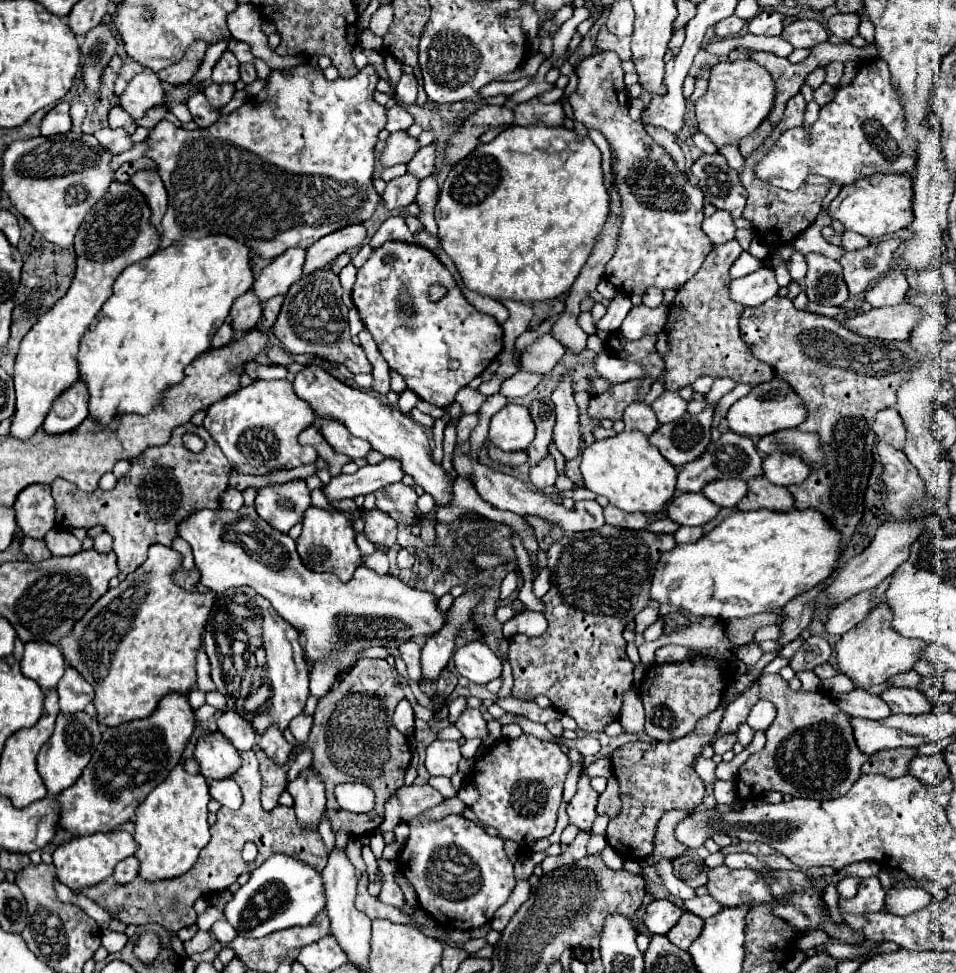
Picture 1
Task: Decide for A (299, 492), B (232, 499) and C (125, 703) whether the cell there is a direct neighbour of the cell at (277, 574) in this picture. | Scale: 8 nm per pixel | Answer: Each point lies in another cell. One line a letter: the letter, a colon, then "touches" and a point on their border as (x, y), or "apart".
A: touches (267, 521)
B: touches (230, 510)
C: touches (212, 591)

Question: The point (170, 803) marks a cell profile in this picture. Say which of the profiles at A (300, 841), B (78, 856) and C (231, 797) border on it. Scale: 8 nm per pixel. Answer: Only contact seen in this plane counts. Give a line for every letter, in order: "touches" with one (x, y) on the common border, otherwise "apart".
A: touches (187, 870)
B: touches (137, 844)
C: touches (208, 789)

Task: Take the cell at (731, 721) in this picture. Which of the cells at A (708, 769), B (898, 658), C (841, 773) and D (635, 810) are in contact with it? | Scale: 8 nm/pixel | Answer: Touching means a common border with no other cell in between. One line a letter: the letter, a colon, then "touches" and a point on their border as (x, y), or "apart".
A: apart
B: apart
C: touches (759, 689)
D: touches (720, 719)

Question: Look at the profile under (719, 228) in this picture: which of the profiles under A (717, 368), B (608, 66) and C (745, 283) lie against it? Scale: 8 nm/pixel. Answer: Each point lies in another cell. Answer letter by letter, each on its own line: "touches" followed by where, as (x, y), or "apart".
A: touches (725, 242)
B: touches (705, 232)
C: apart

